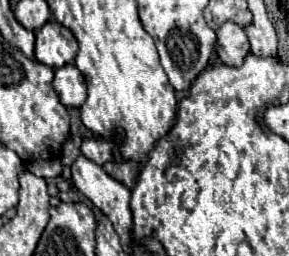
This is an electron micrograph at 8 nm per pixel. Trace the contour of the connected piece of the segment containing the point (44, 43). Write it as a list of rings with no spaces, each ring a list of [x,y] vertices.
[[[50,19],[42,29],[36,31],[36,61],[48,65],[48,67],[64,67],[68,63],[74,63],[74,57],[78,53],[78,43],[70,29],[60,25],[58,21]]]

